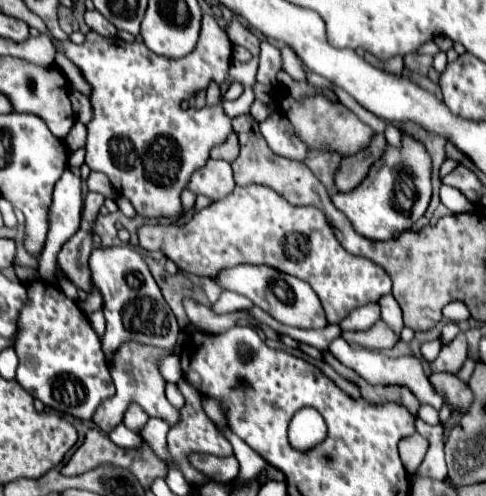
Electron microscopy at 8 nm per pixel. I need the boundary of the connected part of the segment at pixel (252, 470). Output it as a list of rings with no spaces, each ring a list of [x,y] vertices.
[[[217,427],[219,431],[221,431],[221,435],[223,437],[227,437],[229,441],[231,441],[231,445],[233,445],[233,457],[239,461],[239,465],[241,465],[241,471],[239,471],[239,477],[241,479],[253,479],[255,475],[257,475],[257,471],[261,471],[261,467],[265,467],[265,461],[253,451],[253,449],[249,449],[235,433],[231,433],[229,429],[225,429],[225,427]]]

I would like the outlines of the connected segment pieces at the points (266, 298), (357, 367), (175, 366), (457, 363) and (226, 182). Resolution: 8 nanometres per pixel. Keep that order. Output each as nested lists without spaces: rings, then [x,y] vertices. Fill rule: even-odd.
[[[237,265],[229,271],[223,271],[215,281],[229,291],[235,291],[235,293],[249,297],[255,307],[261,307],[275,321],[279,321],[283,325],[291,325],[291,327],[299,327],[299,329],[323,329],[329,325],[325,311],[321,307],[321,301],[319,301],[317,293],[309,287],[309,283],[305,283],[297,277],[279,273],[277,269]]]
[[[337,337],[337,339],[329,345],[329,351],[331,351],[331,355],[333,355],[337,361],[341,361],[345,367],[357,371],[357,373],[359,373],[367,383],[371,383],[371,385],[383,385],[383,387],[387,387],[387,385],[399,385],[399,387],[407,387],[421,403],[427,403],[427,405],[435,407],[437,411],[439,411],[441,405],[443,405],[441,397],[433,391],[429,379],[425,377],[423,367],[421,367],[421,361],[419,361],[417,357],[397,357],[397,359],[393,359],[393,357],[387,357],[387,355],[383,355],[383,353],[379,353],[379,351],[353,349],[353,347],[351,347],[349,343],[345,343],[341,337]]]
[[[177,355],[163,357],[163,359],[159,361],[159,371],[161,371],[161,375],[163,375],[167,381],[177,383],[177,381],[181,379],[181,367],[179,367],[179,359],[177,359]]]
[[[459,333],[451,345],[441,349],[439,357],[431,363],[431,371],[457,375],[457,371],[463,367],[465,359],[467,359],[467,339],[465,339],[465,333]]]
[[[209,159],[207,165],[199,171],[195,171],[189,181],[191,191],[195,191],[197,195],[205,193],[213,201],[229,195],[229,191],[233,191],[233,187],[235,187],[235,181],[233,181],[231,165],[221,159]]]

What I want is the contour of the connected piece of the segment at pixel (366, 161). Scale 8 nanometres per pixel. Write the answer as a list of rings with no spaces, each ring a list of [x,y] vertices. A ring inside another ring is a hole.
[[[375,133],[369,149],[361,151],[361,155],[353,155],[353,159],[343,159],[341,169],[335,177],[335,183],[337,183],[339,191],[353,191],[367,177],[369,169],[381,159],[385,147],[387,147],[385,135]]]

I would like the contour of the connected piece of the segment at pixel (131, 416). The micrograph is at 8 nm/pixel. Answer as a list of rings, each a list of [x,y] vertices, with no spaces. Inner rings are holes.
[[[131,403],[131,407],[127,409],[127,413],[125,413],[125,417],[123,417],[123,423],[129,427],[129,429],[133,429],[133,431],[141,431],[141,427],[147,423],[147,419],[149,416],[137,403]]]

